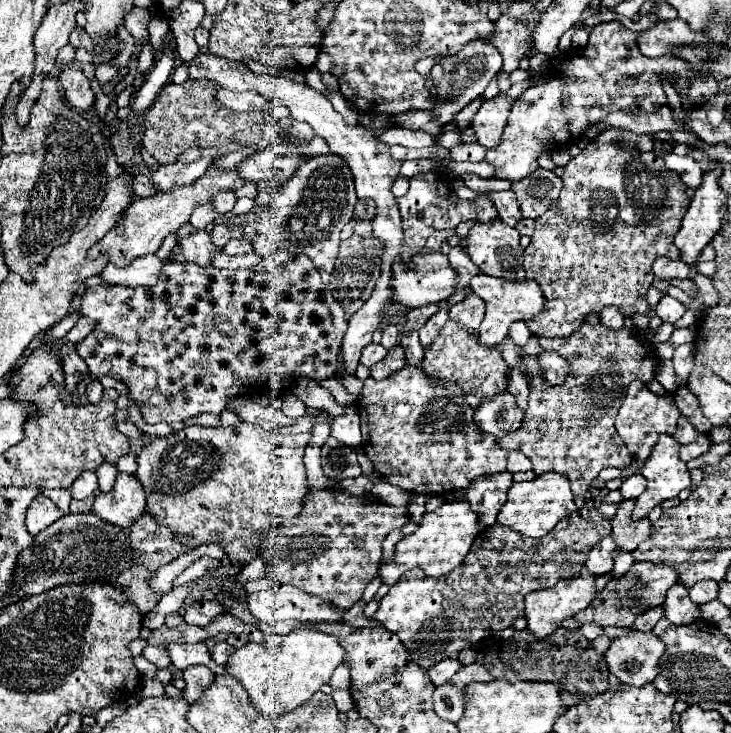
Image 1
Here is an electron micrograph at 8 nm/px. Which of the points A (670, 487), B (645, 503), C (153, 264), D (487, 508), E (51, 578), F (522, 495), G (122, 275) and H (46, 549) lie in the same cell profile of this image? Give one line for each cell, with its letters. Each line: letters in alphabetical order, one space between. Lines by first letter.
A B
C G
D
E H
F

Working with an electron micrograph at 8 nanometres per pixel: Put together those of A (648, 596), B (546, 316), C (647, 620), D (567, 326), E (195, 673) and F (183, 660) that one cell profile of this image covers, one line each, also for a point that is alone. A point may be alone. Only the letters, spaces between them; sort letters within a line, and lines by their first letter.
A
B D
C
E
F

